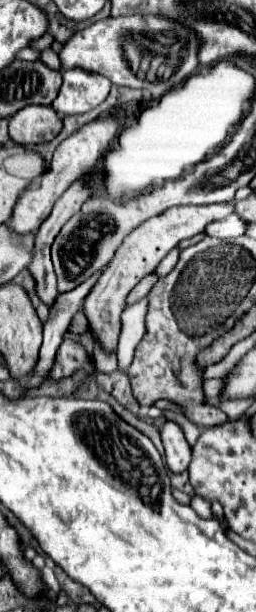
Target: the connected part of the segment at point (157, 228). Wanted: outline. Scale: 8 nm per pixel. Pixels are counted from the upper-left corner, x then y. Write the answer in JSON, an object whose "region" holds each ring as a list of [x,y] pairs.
{"region":[[[225,201],[225,203],[213,203],[213,205],[197,205],[197,207],[171,207],[163,211],[161,215],[155,215],[141,223],[133,233],[125,237],[121,247],[117,249],[115,257],[103,271],[101,279],[93,287],[93,291],[87,295],[83,307],[85,315],[89,319],[89,327],[93,335],[103,343],[107,351],[115,351],[117,339],[121,333],[121,313],[125,307],[125,297],[129,291],[153,269],[159,265],[159,261],[181,241],[189,239],[193,235],[199,235],[205,231],[205,227],[217,219],[223,219],[225,215],[231,215],[235,209],[235,201]]]}

